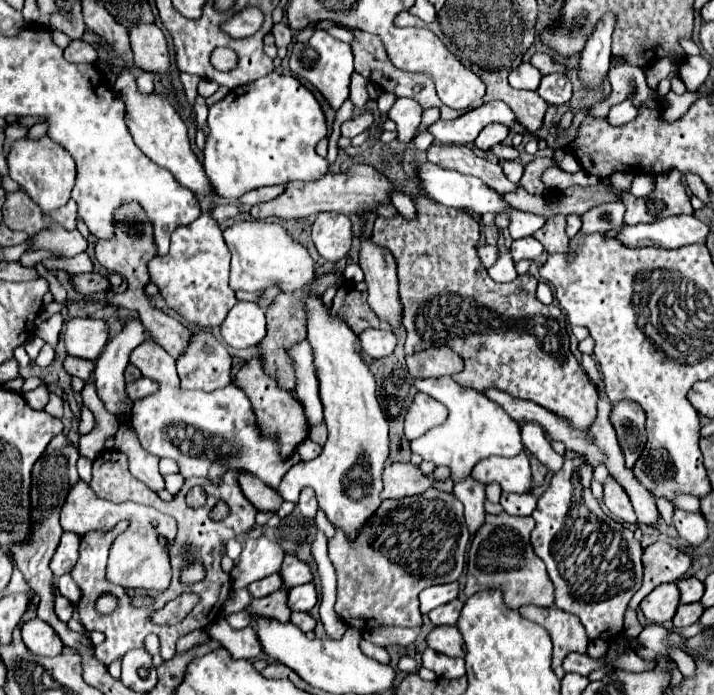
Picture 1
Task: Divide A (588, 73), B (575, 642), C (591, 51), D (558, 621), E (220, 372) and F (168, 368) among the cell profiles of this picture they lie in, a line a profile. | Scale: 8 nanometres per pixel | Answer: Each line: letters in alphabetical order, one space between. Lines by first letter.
A C
B D
E
F

